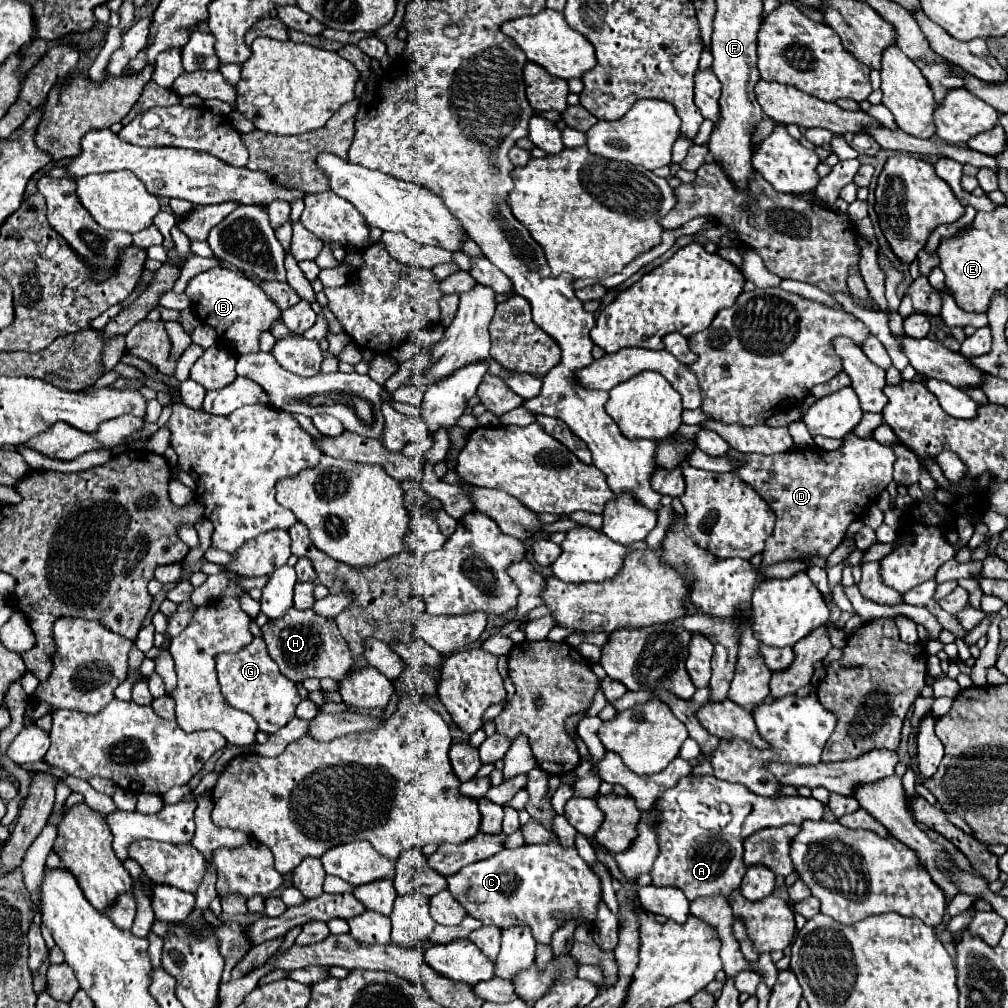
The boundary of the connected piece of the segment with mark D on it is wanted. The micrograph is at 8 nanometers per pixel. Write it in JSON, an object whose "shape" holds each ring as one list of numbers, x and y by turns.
{"shape":[[850,432,844,446,834,452,824,450,792,450,774,456,740,454,730,448,732,456,742,458,742,468,736,470,774,510,776,528,766,540,762,566,800,558,806,554,830,556,844,540,848,526,862,518,866,508,890,484,896,454,892,448,878,444,874,438,858,438]]}

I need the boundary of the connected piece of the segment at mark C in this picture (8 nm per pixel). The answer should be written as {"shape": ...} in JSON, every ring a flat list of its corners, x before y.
{"shape":[[558,838,546,844,526,844,514,850,502,850,496,856,488,860,480,860,474,864,468,864,460,872,446,878,448,880,448,892,466,908,468,914,472,914,482,924,490,924,500,928,502,932,510,926,526,924,532,930,532,936,538,944,552,942,552,934,566,926,566,922,574,922,576,926,588,922,594,926,598,904,602,900,602,888,600,878,590,870,590,866,580,858,576,848,564,848]]}

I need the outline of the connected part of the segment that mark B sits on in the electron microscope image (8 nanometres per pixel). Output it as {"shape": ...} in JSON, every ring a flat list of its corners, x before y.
{"shape":[[216,266,214,272,200,272,188,282,186,294,192,300,192,310,202,324,208,324,216,330,220,342,228,344,228,348,236,354,252,354,258,352,260,334,270,330,272,324,280,318,280,310,274,300,262,292,260,284,248,280,236,270]]}

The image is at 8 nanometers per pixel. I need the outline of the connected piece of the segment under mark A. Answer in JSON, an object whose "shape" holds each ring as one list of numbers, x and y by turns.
{"shape":[[690,774,656,800,656,812,656,840,660,852,650,870,652,884,676,886,692,902,700,896,716,894,728,898,734,888,740,888,746,874,742,842,748,836,770,826,822,820,824,804,804,796,764,798,746,790,742,784]]}

